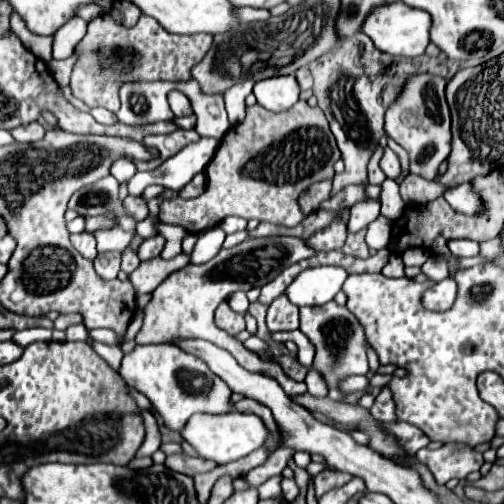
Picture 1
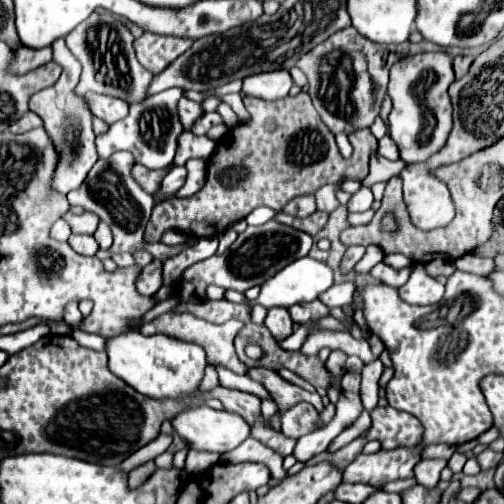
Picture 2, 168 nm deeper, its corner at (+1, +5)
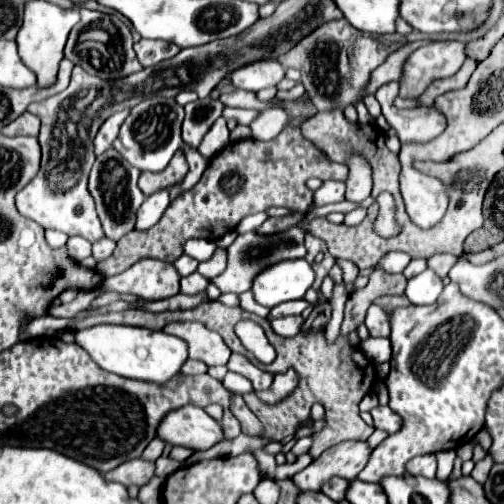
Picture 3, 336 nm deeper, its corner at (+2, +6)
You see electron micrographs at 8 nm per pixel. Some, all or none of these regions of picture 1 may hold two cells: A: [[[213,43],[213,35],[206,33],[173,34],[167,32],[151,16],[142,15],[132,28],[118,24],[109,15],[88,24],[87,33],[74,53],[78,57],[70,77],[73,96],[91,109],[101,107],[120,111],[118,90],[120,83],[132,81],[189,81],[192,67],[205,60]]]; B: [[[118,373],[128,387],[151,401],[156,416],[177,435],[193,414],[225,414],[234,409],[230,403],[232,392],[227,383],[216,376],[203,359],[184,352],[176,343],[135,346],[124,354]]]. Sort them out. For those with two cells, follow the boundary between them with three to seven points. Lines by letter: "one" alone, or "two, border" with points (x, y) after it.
A: one
B: one

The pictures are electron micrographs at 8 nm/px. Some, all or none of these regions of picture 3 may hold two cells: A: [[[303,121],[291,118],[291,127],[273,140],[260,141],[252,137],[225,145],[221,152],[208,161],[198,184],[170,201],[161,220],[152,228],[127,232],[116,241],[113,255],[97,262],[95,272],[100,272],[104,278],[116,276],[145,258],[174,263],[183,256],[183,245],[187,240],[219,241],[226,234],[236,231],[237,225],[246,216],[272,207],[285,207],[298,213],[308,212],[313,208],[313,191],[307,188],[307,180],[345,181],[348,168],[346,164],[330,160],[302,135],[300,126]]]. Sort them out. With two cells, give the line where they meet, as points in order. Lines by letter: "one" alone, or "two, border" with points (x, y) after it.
A: one

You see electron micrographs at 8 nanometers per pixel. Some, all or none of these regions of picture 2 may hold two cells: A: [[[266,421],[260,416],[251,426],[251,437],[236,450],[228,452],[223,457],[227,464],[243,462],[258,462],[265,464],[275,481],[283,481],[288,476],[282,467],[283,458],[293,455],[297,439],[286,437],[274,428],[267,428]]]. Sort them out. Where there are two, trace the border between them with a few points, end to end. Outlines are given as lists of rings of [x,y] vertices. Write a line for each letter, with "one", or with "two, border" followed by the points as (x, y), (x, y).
A: two, border (251, 436), (257, 438), (283, 457)

